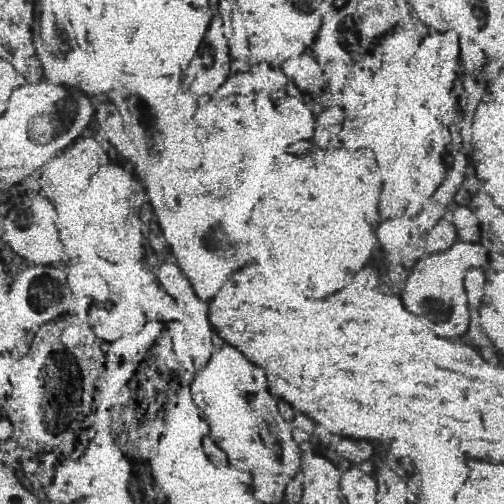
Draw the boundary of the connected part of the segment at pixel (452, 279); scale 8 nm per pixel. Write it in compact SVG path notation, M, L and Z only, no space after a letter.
M457 240L449 250L441 254L427 254L421 258L401 292L405 308L419 316L419 320L437 336L459 338L469 330L469 298L463 286L465 272L471 266L483 266L487 262L487 252L477 242Z

